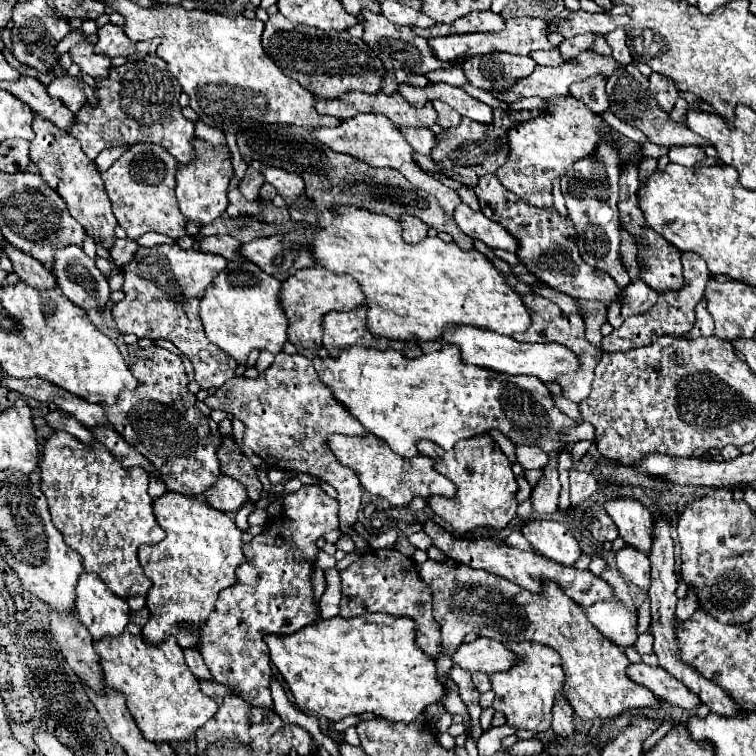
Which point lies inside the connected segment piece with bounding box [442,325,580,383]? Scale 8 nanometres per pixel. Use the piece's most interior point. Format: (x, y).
(503, 354)

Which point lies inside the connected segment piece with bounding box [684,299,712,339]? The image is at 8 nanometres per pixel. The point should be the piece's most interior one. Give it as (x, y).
(703, 326)

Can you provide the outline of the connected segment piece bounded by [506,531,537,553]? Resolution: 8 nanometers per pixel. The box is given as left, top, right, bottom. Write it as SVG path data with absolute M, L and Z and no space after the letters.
M520 531L511 533L506 539L506 544L511 547L519 548L525 551L534 551L537 553Z

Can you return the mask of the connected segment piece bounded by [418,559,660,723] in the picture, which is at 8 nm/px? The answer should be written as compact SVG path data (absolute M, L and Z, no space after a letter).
M428 559L426 563L418 565L418 575L420 579L430 587L432 597L434 597L434 619L440 623L442 629L442 653L440 658L436 660L436 669L438 679L441 683L446 683L446 676L452 668L452 653L460 647L462 637L468 631L474 631L480 637L488 637L500 643L522 643L522 641L538 641L546 647L552 647L560 657L562 657L562 667L566 673L566 689L568 689L568 703L572 705L574 713L584 719L584 721L594 721L600 719L610 721L620 717L624 711L630 709L658 709L660 707L660 699L656 695L652 695L648 689L644 689L642 685L636 685L628 675L626 669L630 665L628 657L624 655L624 651L616 649L616 645L612 645L612 641L608 641L586 617L586 613L560 589L560 585L548 581L548 585L544 587L542 593L530 593L524 591L522 587L496 577L488 571L480 571L480 569L472 569L468 565L458 565L456 561L448 559L446 563L438 563Z

